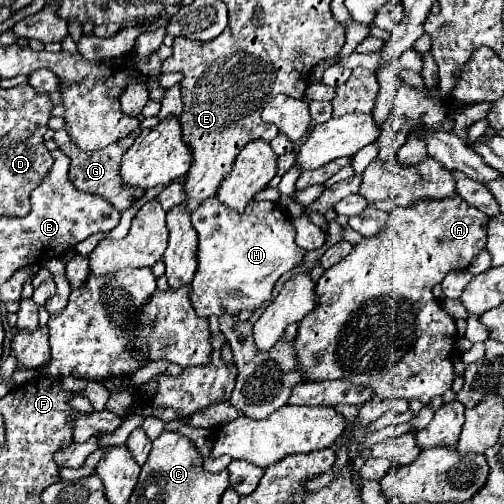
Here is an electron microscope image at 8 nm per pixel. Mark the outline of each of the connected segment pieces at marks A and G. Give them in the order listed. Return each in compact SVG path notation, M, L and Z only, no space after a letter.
M460 195L454 197L446 197L446 199L436 199L436 201L418 201L412 207L396 207L390 213L388 225L386 229L376 235L376 237L366 237L362 243L358 243L352 253L348 257L344 257L340 263L336 263L334 267L330 267L318 281L316 285L316 295L318 295L318 305L316 309L306 315L300 321L298 327L298 335L294 339L294 351L296 351L296 359L298 359L298 367L304 375L306 381L324 381L324 379L346 379L352 381L356 385L366 385L366 387L374 387L374 395L372 401L384 401L384 399L418 399L420 403L428 405L434 397L444 395L448 389L452 389L452 381L454 381L454 367L452 367L452 349L454 349L454 319L440 307L440 303L434 299L432 295L432 287L436 283L440 283L448 271L452 269L468 269L468 265L472 263L472 259L478 257L478 253L482 249L486 249L486 215L476 209L470 207L464 199L460 199Z
M60 129L56 131L54 135L54 141L56 145L72 159L72 165L70 165L70 181L74 183L76 189L84 191L84 193L94 193L94 195L100 195L104 199L108 199L118 211L124 211L128 209L134 199L122 191L122 179L120 179L120 159L124 155L124 151L134 143L134 137L124 137L124 139L118 139L116 143L110 143L106 149L100 149L100 151L80 151L80 147L76 147L76 143L72 143L70 135L66 129Z

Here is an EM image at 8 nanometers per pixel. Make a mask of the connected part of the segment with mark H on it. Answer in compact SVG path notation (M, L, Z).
M212 197L192 213L192 225L198 231L200 245L190 301L196 313L206 319L226 313L236 315L246 309L256 313L272 299L274 283L306 255L306 251L296 245L290 217L270 201L252 201L246 211L238 215Z

